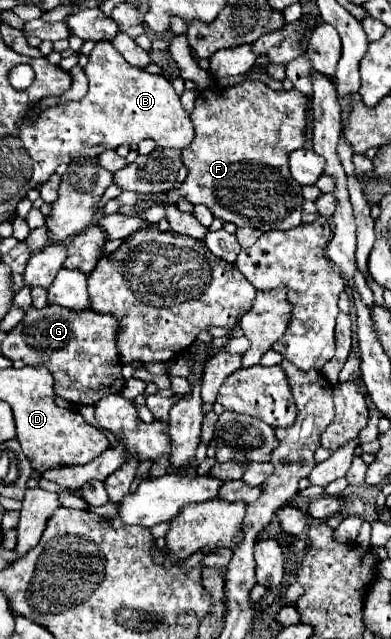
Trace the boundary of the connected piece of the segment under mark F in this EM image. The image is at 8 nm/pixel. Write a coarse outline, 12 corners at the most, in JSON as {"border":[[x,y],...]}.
{"border":[[263,82],[195,100],[177,200],[291,230],[309,100]]}

